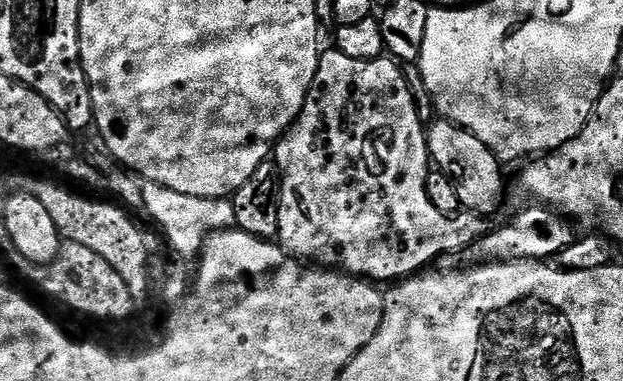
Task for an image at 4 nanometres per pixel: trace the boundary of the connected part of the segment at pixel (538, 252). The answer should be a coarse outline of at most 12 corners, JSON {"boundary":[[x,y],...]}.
{"boundary":[[542,204],[464,251],[467,263],[554,260],[580,237]]}

